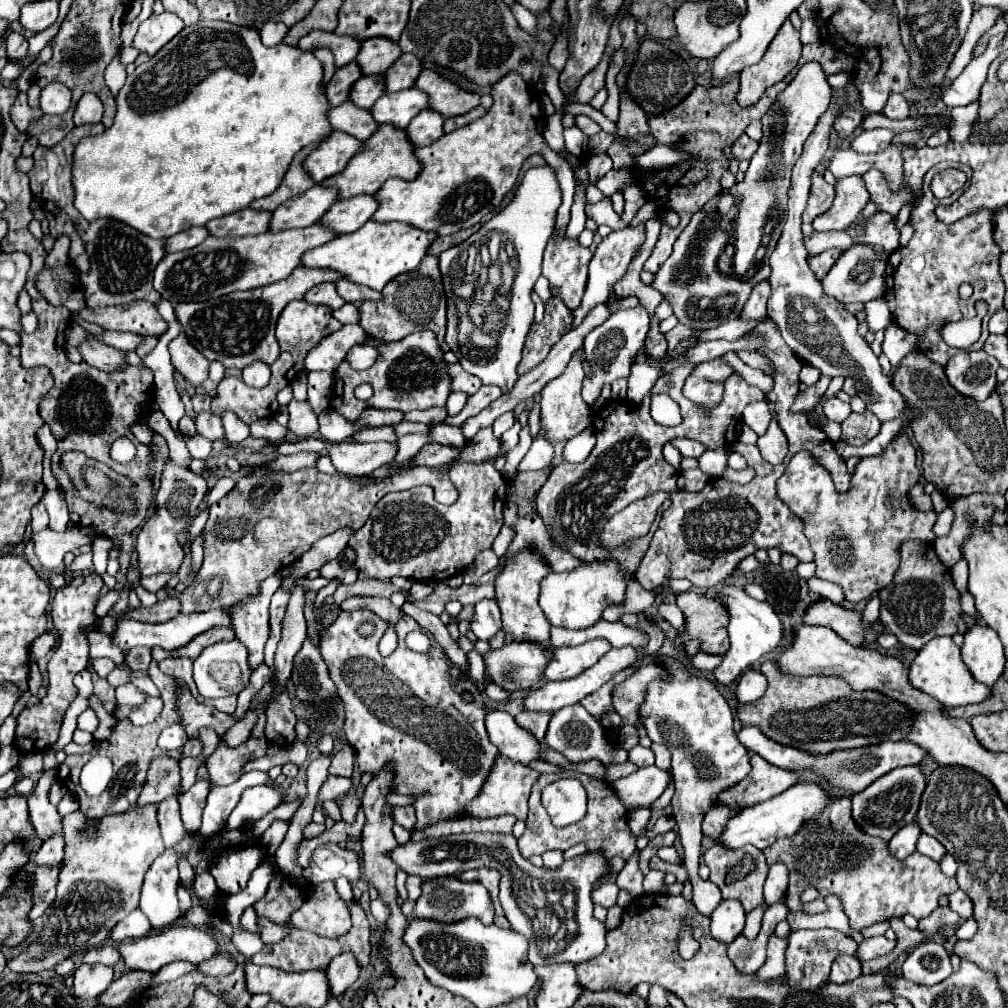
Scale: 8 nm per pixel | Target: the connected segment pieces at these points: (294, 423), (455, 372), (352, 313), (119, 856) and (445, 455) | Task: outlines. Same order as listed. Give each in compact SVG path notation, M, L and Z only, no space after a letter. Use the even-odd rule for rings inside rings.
M292 400L292 402L288 404L288 410L290 410L288 430L290 430L296 438L316 436L316 432L318 432L318 416L312 412L312 408L308 408L306 402L296 402L296 400Z
M458 362L448 364L448 376L452 380L452 392L464 392L466 396L472 396L480 388L480 378L464 372L464 368Z
M348 302L340 310L334 310L334 318L342 324L358 324L360 322L360 308L356 304Z
M156 804L100 818L96 838L80 836L80 832L88 829L89 820L80 811L64 817L64 864L58 874L56 900L52 904L54 912L46 918L42 934L30 942L28 948L20 948L20 954L6 964L8 970L34 974L40 970L52 970L62 960L80 958L88 950L100 946L108 932L138 908L144 874L160 852L164 852L156 820ZM104 888L114 894L104 894Z
M424 446L418 452L416 462L424 464L424 466L438 466L438 464L452 462L460 452L462 452L460 448L450 448L450 446L442 446L442 448L428 448L428 446Z

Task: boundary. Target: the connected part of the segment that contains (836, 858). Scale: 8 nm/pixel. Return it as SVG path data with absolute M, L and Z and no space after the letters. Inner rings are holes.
M856 832L854 842L842 836L812 836L806 840L806 848L778 852L778 860L790 868L790 884L786 892L790 910L804 910L808 914L824 912L826 896L834 894L840 898L842 910L856 932L874 922L890 920L894 916L902 918L904 914L912 914L916 920L922 920L938 908L940 896L950 896L958 890L956 878L946 876L936 860L920 852L910 854L906 860L892 860L884 840L872 840L870 836L860 836ZM808 886L814 886L820 892L820 898L802 906L800 894Z

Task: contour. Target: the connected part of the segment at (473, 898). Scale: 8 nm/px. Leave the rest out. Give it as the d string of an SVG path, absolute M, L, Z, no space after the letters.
M440 876L440 878L432 878L432 880L422 882L422 894L416 900L414 916L424 918L424 920L444 922L444 924L452 924L452 922L474 916L482 924L492 924L494 906L492 906L488 890L480 882L464 882L456 876Z

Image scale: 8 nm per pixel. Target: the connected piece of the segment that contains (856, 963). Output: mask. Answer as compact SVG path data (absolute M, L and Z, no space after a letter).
M838 954L832 962L832 972L830 972L830 982L836 984L844 984L844 982L852 982L860 976L860 960L856 956L848 956L848 954Z

